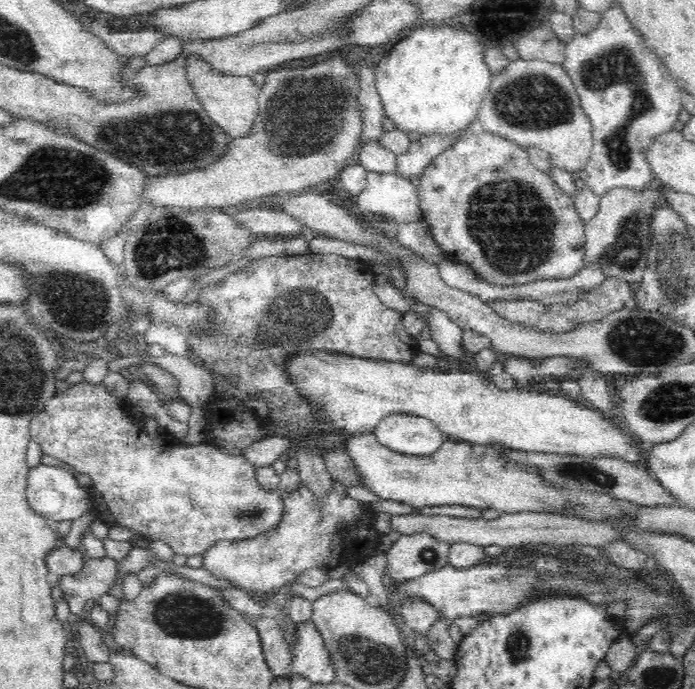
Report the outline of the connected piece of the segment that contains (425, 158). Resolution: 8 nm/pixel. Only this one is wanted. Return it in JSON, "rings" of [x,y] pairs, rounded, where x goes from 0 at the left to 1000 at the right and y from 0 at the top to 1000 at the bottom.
{"rings":[[[612,196],[606,208],[593,206],[590,221],[571,225],[568,251],[587,263],[603,260],[604,253],[633,224],[642,218],[659,196]]]}

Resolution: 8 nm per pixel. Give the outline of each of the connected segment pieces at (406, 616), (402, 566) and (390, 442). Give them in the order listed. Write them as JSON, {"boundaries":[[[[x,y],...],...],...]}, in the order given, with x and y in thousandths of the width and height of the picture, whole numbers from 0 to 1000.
{"boundaries":[[[[603,868],[578,872],[580,880],[576,882],[578,890],[576,893],[601,925],[613,925],[620,909],[636,900],[630,885],[616,875],[607,874]]],[[[617,775],[576,776],[555,803],[557,842],[601,839],[642,821],[646,792]]],[[[564,601],[541,618],[538,628],[547,644],[596,663],[627,659],[642,634],[626,612],[593,601]]]]}

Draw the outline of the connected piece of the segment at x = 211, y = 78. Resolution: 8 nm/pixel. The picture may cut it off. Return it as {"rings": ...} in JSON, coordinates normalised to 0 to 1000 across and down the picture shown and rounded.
{"rings":[[[278,83],[271,90],[268,107],[276,118],[296,164],[327,193],[328,199],[332,202],[351,200],[361,194],[373,160],[370,139],[376,128],[370,126],[360,110],[311,107],[294,89]]]}

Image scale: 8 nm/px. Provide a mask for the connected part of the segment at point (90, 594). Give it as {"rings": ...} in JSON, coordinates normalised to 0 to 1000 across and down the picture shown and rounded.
{"rings":[[[155,804],[144,810],[124,807],[118,824],[104,836],[89,836],[79,848],[88,868],[101,881],[102,898],[121,888],[124,874],[137,871],[147,862],[167,836],[165,811]]]}

